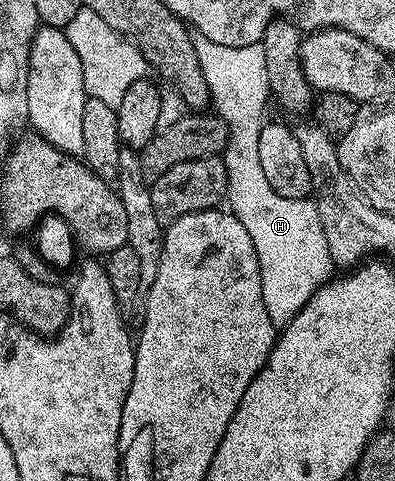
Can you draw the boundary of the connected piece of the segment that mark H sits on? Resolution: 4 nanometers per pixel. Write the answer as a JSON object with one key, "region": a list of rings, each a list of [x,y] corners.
{"region":[[[196,33],[192,41],[202,74],[209,84],[211,108],[228,125],[228,145],[222,154],[228,168],[227,208],[239,219],[242,227],[250,231],[260,268],[266,311],[273,326],[283,327],[333,276],[334,262],[330,247],[326,247],[322,219],[315,200],[278,195],[278,191],[270,187],[270,179],[266,179],[262,163],[258,163],[258,135],[266,123],[264,108],[270,102],[263,44],[222,47],[222,43],[214,43],[201,33]]]}

